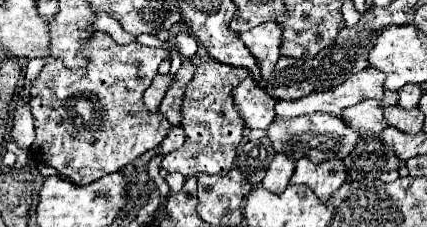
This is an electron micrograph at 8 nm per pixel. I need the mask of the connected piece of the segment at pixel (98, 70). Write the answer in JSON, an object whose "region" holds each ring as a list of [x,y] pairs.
{"region":[[[95,32],[87,40],[87,66],[71,72],[69,78],[47,78],[47,66],[35,78],[31,88],[33,116],[35,116],[35,142],[29,148],[29,154],[39,162],[53,166],[59,174],[67,176],[71,182],[85,186],[101,176],[113,174],[139,158],[143,152],[153,150],[163,140],[169,130],[169,122],[159,116],[159,112],[147,112],[143,106],[143,92],[149,88],[151,80],[157,74],[157,68],[163,60],[171,60],[171,54],[165,48],[151,48],[137,42],[119,46],[109,34]]]}

